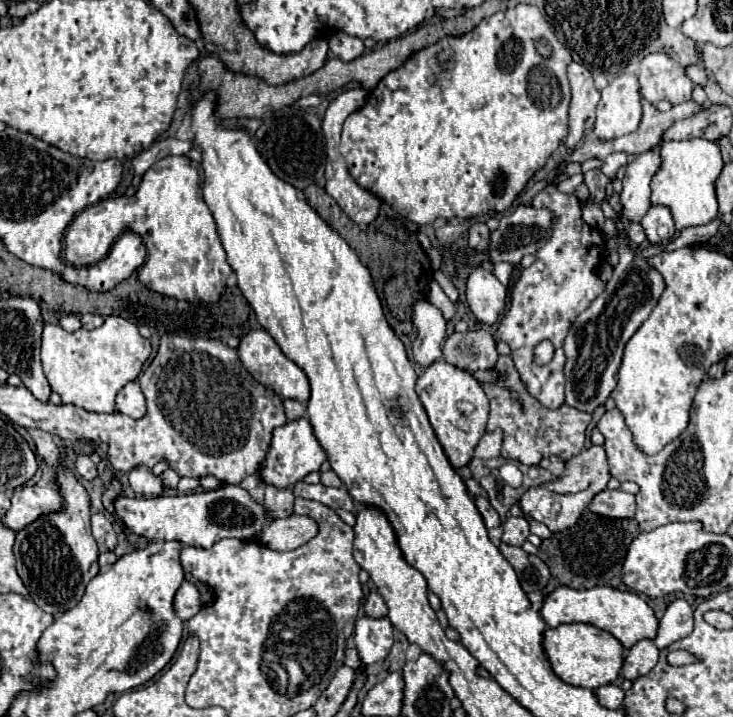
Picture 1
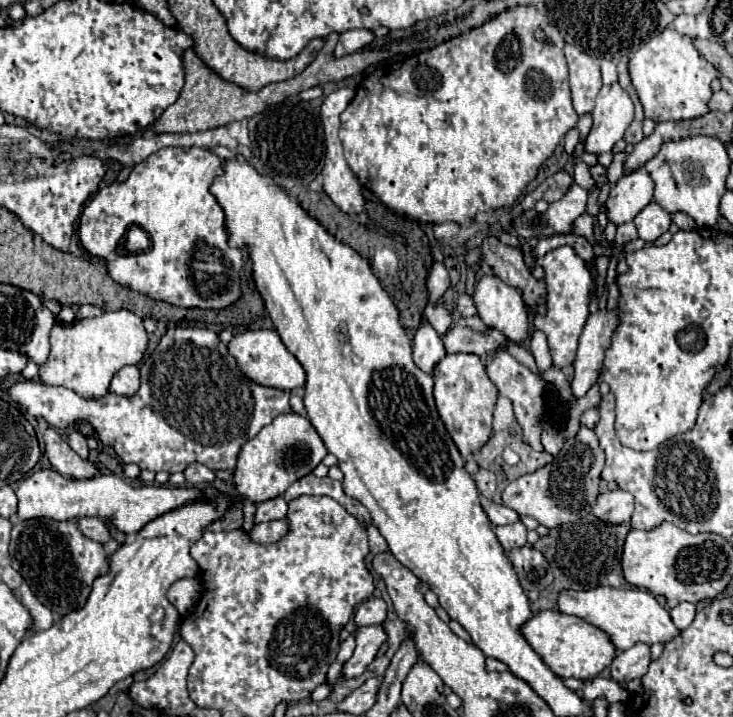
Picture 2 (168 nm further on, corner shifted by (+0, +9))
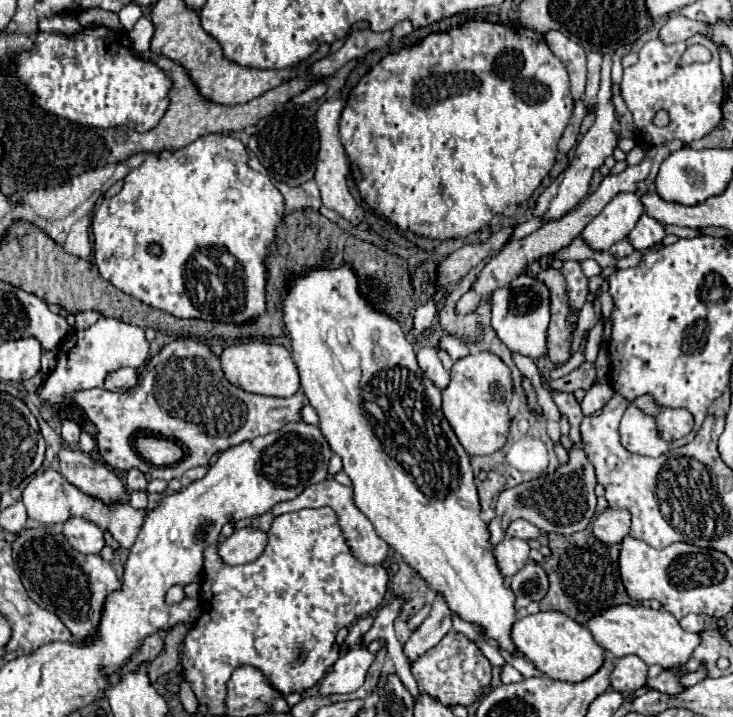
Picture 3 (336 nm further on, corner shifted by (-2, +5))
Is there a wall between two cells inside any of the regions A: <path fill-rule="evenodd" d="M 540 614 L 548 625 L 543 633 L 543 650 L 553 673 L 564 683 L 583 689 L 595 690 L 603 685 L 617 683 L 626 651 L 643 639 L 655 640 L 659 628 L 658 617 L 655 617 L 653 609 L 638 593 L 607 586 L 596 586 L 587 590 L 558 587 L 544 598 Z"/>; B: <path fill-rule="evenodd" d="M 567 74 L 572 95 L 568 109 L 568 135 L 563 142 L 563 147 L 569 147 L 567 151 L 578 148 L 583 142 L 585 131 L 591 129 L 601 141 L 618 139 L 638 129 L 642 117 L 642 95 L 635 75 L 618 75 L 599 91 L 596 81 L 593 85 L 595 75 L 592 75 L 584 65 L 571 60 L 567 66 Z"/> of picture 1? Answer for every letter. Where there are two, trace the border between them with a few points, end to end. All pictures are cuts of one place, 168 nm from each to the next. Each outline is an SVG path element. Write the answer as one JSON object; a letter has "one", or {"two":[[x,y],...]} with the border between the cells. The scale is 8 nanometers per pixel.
{"A":{"two":[[548,628],[561,623],[575,621],[592,624],[609,632],[625,651]]},"B":{"two":[[600,91],[599,99],[596,102],[595,119],[592,128]]}}

